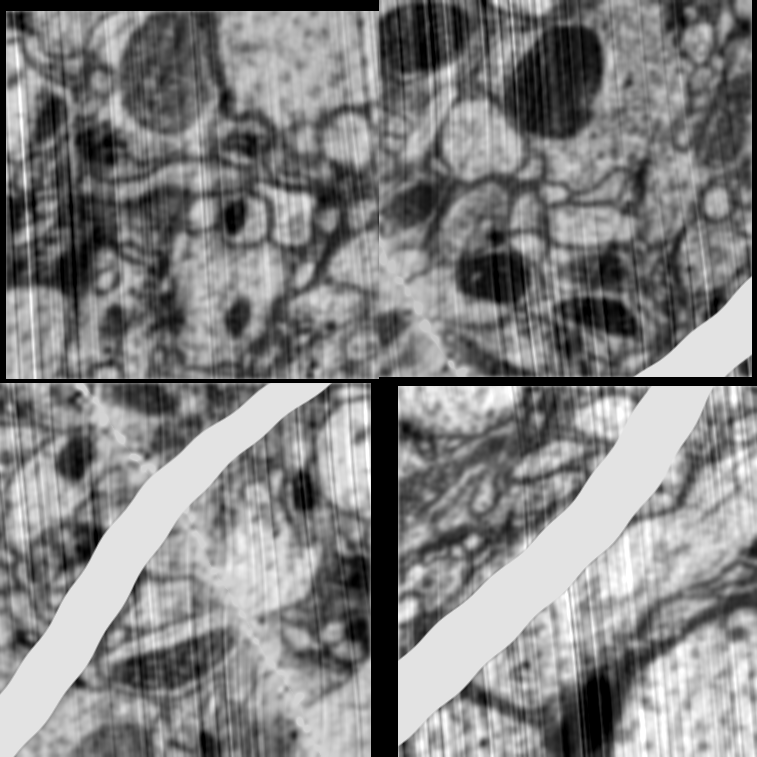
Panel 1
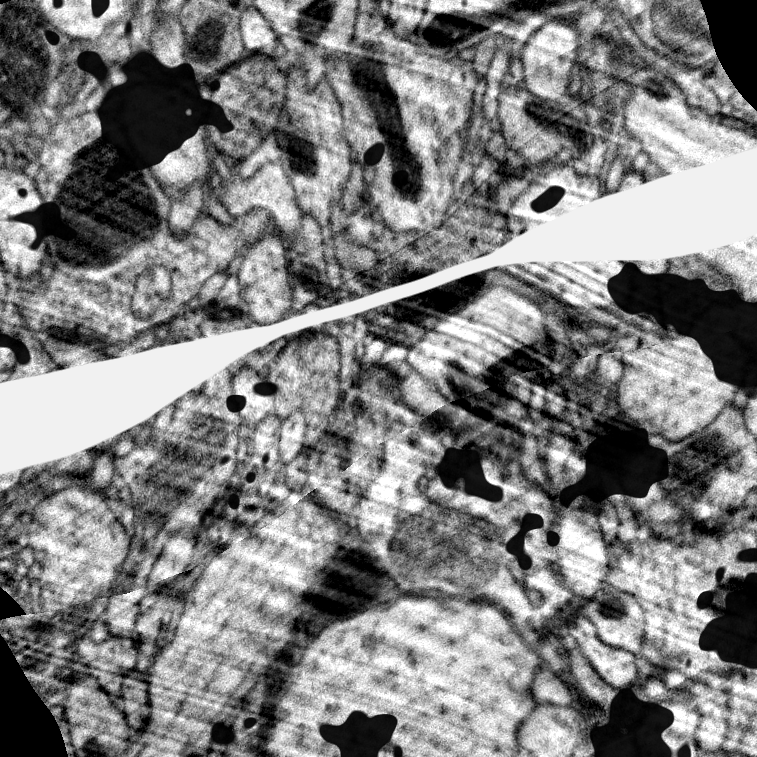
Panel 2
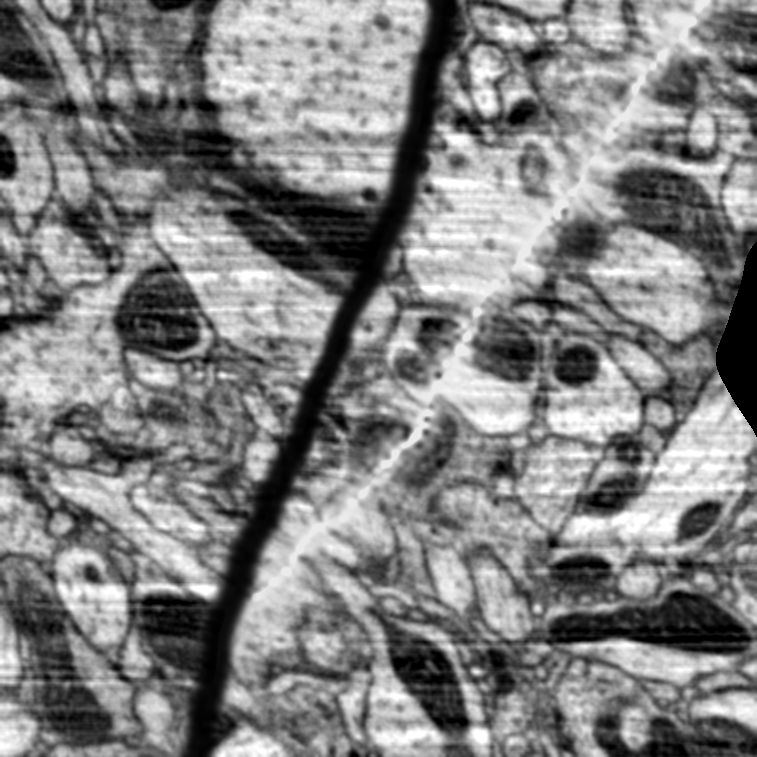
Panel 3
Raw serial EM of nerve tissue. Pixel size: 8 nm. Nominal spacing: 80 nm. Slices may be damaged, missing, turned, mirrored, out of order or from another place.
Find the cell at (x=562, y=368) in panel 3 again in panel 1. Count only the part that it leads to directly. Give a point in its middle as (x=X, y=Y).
(x=269, y=569)

